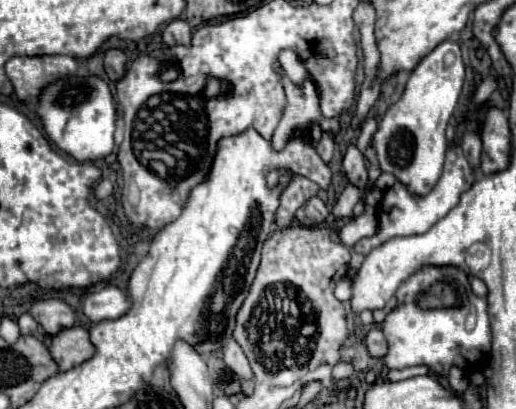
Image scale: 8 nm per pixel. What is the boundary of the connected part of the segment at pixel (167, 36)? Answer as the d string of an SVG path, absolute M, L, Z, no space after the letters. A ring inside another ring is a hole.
M174 20L166 26L166 30L162 32L162 40L168 46L176 46L176 44L184 44L188 46L192 40L192 28L184 22L184 20Z

